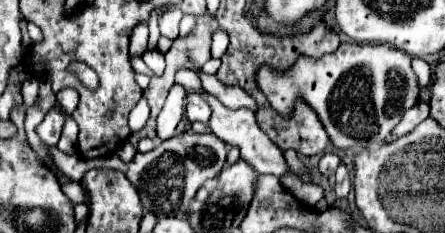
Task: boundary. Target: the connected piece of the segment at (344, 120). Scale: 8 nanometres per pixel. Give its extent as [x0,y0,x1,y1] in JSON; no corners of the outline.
[256,42,418,150]

